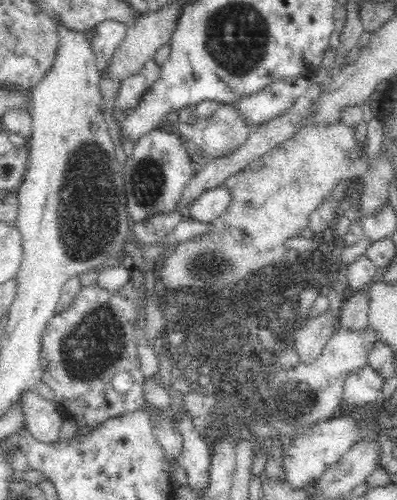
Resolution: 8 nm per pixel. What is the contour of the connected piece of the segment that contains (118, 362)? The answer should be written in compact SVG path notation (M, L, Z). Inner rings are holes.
M92 282L82 287L69 308L57 312L44 330L40 354L42 380L52 388L54 402L81 427L95 429L116 415L145 412L151 422L151 434L163 451L163 461L170 465L181 458L183 437L177 427L189 412L183 407L175 416L177 422L173 423L170 406L158 408L143 398L146 378L141 371L134 340L135 302L131 283L114 295L94 288Z

